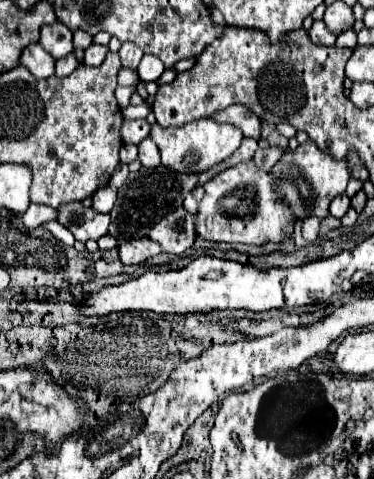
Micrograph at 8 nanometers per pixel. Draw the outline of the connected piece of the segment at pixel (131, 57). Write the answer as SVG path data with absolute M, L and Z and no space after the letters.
M123 43L119 55L121 55L121 65L123 65L123 67L131 67L131 61L133 61L133 63L139 61L139 55L141 55L141 53L139 53L139 49L137 49L135 45Z

